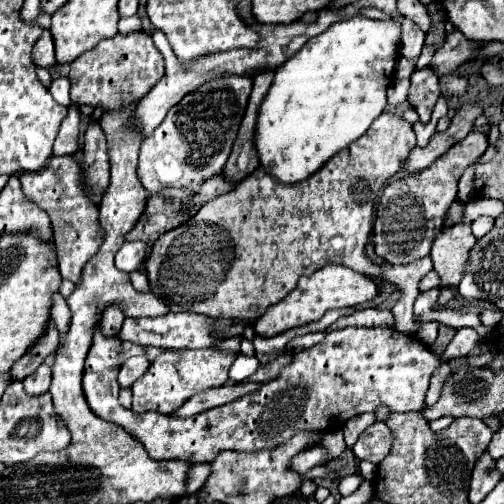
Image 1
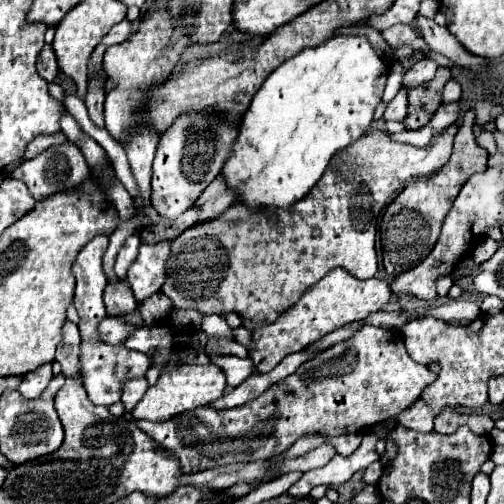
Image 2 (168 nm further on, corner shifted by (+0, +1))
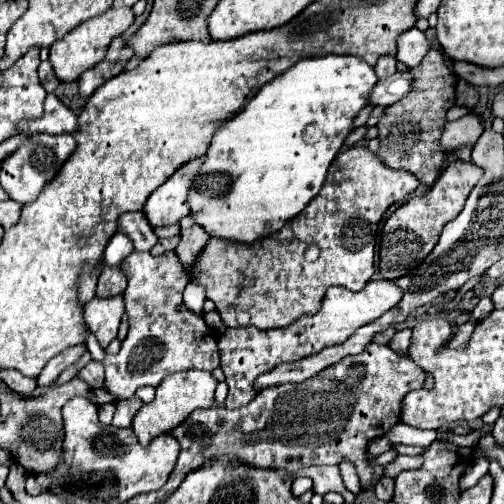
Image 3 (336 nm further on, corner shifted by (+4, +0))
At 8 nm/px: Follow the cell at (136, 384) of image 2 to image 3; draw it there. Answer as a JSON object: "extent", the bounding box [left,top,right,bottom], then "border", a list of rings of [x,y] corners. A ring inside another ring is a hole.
{"extent":[112,398,142,428],"border":[[[138,398],[118,400],[116,402],[116,412],[114,412],[112,426],[116,426],[116,428],[130,428],[132,420],[134,420],[134,416],[136,416],[136,412],[140,408],[142,408],[142,400],[138,400]]]}

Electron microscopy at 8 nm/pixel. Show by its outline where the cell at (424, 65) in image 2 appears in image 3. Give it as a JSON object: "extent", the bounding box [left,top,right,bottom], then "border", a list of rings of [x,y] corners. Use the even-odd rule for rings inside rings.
{"extent":[368,72,412,106],"border":[[[396,72],[386,80],[376,82],[374,90],[368,96],[370,106],[390,106],[398,100],[402,100],[412,88],[412,78],[410,72]]]}

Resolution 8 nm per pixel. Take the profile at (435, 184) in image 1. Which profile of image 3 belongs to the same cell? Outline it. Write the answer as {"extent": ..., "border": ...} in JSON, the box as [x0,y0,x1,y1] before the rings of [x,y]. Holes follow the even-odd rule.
{"extent":[380,160,482,280],"border":[[[452,160],[448,168],[440,174],[436,184],[426,190],[422,196],[408,200],[402,204],[384,224],[382,228],[382,238],[380,238],[380,274],[384,278],[396,280],[412,272],[436,246],[440,232],[444,224],[454,220],[462,208],[464,202],[470,194],[470,190],[476,186],[480,180],[482,172],[476,168],[472,162],[462,162],[462,160]]]}

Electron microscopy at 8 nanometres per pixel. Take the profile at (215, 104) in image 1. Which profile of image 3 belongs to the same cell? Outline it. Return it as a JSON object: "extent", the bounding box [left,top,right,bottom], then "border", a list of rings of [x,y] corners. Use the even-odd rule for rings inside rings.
{"extent":[144,158,202,228],"border":[[[202,158],[184,164],[184,168],[176,170],[174,176],[170,176],[160,188],[156,188],[150,194],[144,206],[144,214],[152,228],[172,226],[172,224],[178,224],[184,216],[188,216],[186,196],[192,180],[196,178],[200,164],[202,164]]]}

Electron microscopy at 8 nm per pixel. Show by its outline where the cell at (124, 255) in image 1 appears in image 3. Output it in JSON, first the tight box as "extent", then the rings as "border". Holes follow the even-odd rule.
{"extent":[104,232,134,266],"border":[[[116,232],[112,236],[112,240],[106,246],[104,252],[104,264],[112,264],[112,266],[120,266],[122,260],[134,252],[134,244],[132,240],[124,234],[124,232]]]}

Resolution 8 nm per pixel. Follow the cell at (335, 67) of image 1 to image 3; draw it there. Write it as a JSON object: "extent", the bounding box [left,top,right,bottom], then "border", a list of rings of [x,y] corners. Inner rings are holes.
{"extent":[188,54,378,244],"border":[[[330,54],[330,56],[320,56],[320,58],[304,58],[300,60],[298,64],[294,64],[290,68],[290,72],[284,72],[280,74],[276,80],[268,82],[258,94],[256,98],[252,98],[248,102],[248,106],[244,110],[240,110],[236,116],[232,116],[224,126],[218,128],[218,132],[214,134],[212,138],[212,144],[208,146],[208,152],[204,156],[204,164],[200,166],[200,172],[198,172],[198,180],[192,182],[190,190],[188,190],[188,208],[190,208],[190,216],[194,220],[194,224],[198,224],[200,228],[204,228],[208,232],[208,236],[216,236],[216,238],[224,238],[224,240],[230,240],[230,242],[240,242],[240,244],[252,244],[260,238],[266,238],[270,236],[272,232],[278,232],[288,220],[292,220],[294,216],[298,216],[306,206],[308,202],[320,192],[324,180],[326,180],[326,174],[328,174],[328,168],[332,164],[332,160],[336,158],[336,154],[340,152],[346,136],[350,134],[350,126],[356,118],[356,114],[366,106],[366,100],[368,100],[368,94],[370,90],[374,88],[374,84],[378,82],[376,78],[376,72],[372,66],[368,66],[364,60],[356,58],[356,56],[336,56],[336,54]]]}

